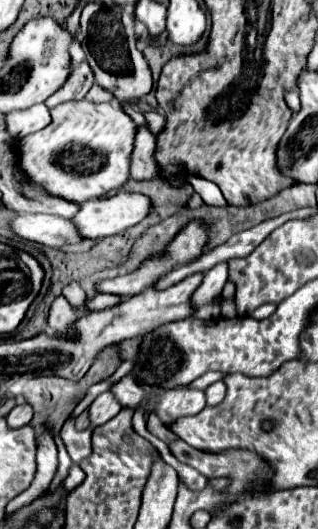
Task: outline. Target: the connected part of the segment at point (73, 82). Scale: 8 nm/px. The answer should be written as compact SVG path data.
M81 61L81 63L73 65L73 71L71 71L67 83L55 95L51 95L45 101L45 105L51 109L51 107L71 101L71 99L83 99L89 93L89 89L93 87L93 83L95 83L95 75L93 75L89 63Z

